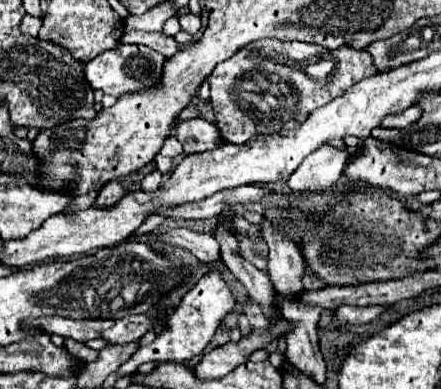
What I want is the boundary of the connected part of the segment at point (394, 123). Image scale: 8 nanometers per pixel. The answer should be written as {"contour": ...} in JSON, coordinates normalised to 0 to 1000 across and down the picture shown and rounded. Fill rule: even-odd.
{"contour":[[[941,267],[941,272],[927,272],[923,283],[914,283],[905,293],[887,293],[878,303],[868,303],[864,324],[873,324],[873,329],[905,329],[905,334],[909,329],[927,329],[932,319],[941,319],[950,308],[950,298],[955,298],[955,278]]]}

